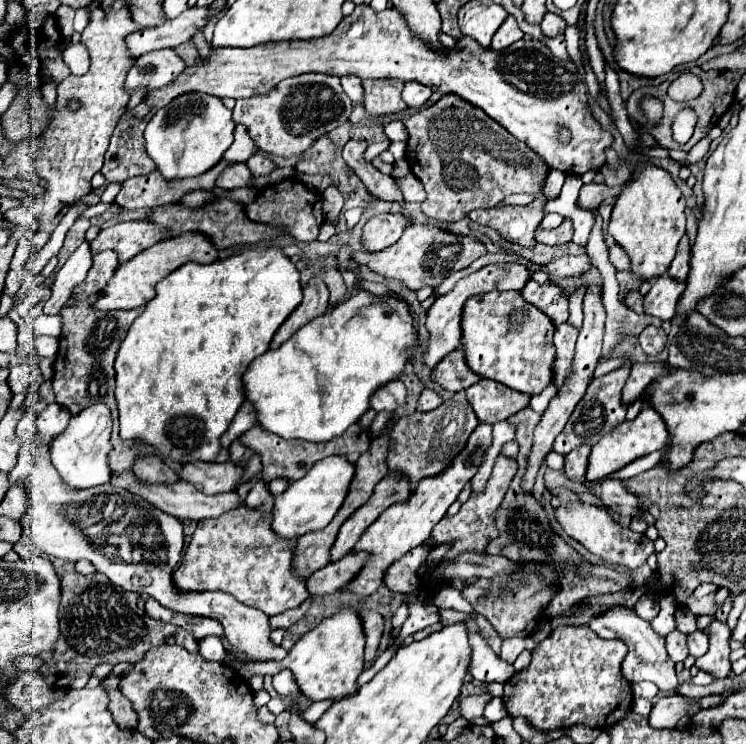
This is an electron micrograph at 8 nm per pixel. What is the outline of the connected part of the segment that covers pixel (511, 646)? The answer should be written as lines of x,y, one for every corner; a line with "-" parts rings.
506,638
506,640
502,642
500,658
506,660
508,664
512,664
522,650
526,650
526,648
532,650
534,646
536,646
536,642
534,642
532,638

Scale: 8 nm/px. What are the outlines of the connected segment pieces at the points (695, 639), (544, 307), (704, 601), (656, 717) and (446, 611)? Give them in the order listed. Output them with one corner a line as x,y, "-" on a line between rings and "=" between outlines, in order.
696,630
696,632
688,634
688,648
690,648
690,654
694,658
706,654
706,650
708,650
708,636
702,630
=
530,280
524,288
522,288
522,296
538,306
546,316
550,316
550,320
560,326
562,322
568,320
568,296
566,290
562,286
558,286
556,282
548,280
546,284
538,284
534,280
=
716,591
707,595
706,598
696,599
690,596
686,601
686,607
696,616
715,615
718,606
714,602
=
672,694
654,702
648,720
650,720
650,726
654,728
674,728
682,718
692,718
700,710
702,708
698,698
=
440,608
438,610
438,616
440,616
440,622
446,626
446,624
456,624
456,622
466,620
468,614
458,612
458,610
452,610
452,608

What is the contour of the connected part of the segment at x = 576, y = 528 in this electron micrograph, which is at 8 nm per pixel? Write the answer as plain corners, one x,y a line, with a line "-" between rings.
568,502
556,510
556,518
568,536
572,536
580,544
584,544
592,554
602,558
606,564
636,570
654,552
654,542
650,538
646,538
646,534
638,534
638,532
632,532
630,528
620,526
600,506
592,506
592,504
584,504
584,502

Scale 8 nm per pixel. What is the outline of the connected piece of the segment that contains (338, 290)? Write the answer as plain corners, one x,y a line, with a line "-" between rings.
328,255
324,258
326,267
324,268
324,282
330,292
329,305
334,308
345,299
347,287
341,274
336,269
336,260
333,255

